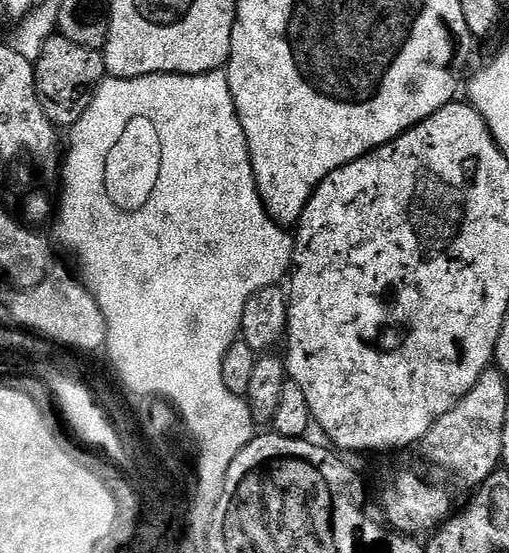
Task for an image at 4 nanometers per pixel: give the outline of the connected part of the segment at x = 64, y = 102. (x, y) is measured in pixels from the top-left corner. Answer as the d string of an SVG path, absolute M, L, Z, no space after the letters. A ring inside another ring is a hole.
M52 35L47 40L34 62L34 69L36 96L39 97L44 115L55 127L75 125L105 77L102 56L96 50L81 49L58 35Z

